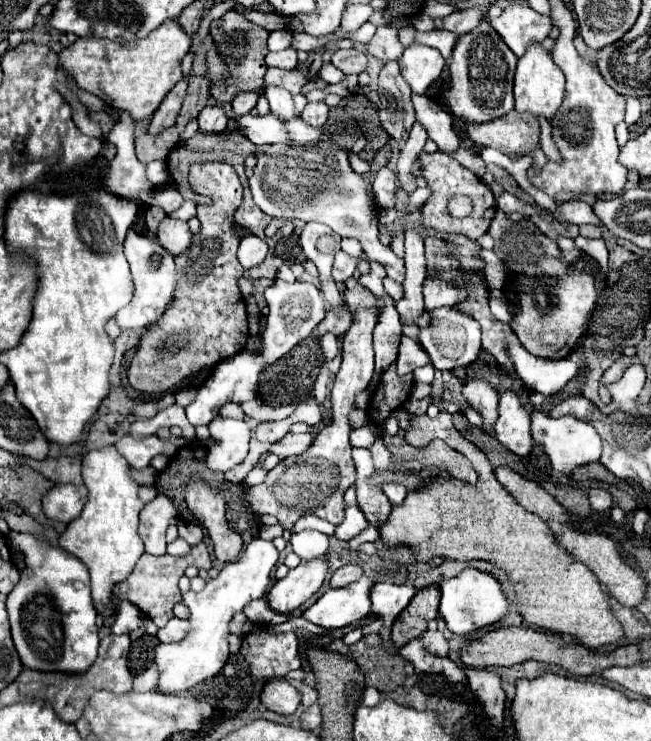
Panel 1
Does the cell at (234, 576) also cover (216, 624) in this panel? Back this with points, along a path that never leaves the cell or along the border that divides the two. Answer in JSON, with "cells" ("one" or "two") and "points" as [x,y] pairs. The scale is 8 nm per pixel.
{"cells":"one","points":[[222,600]]}

